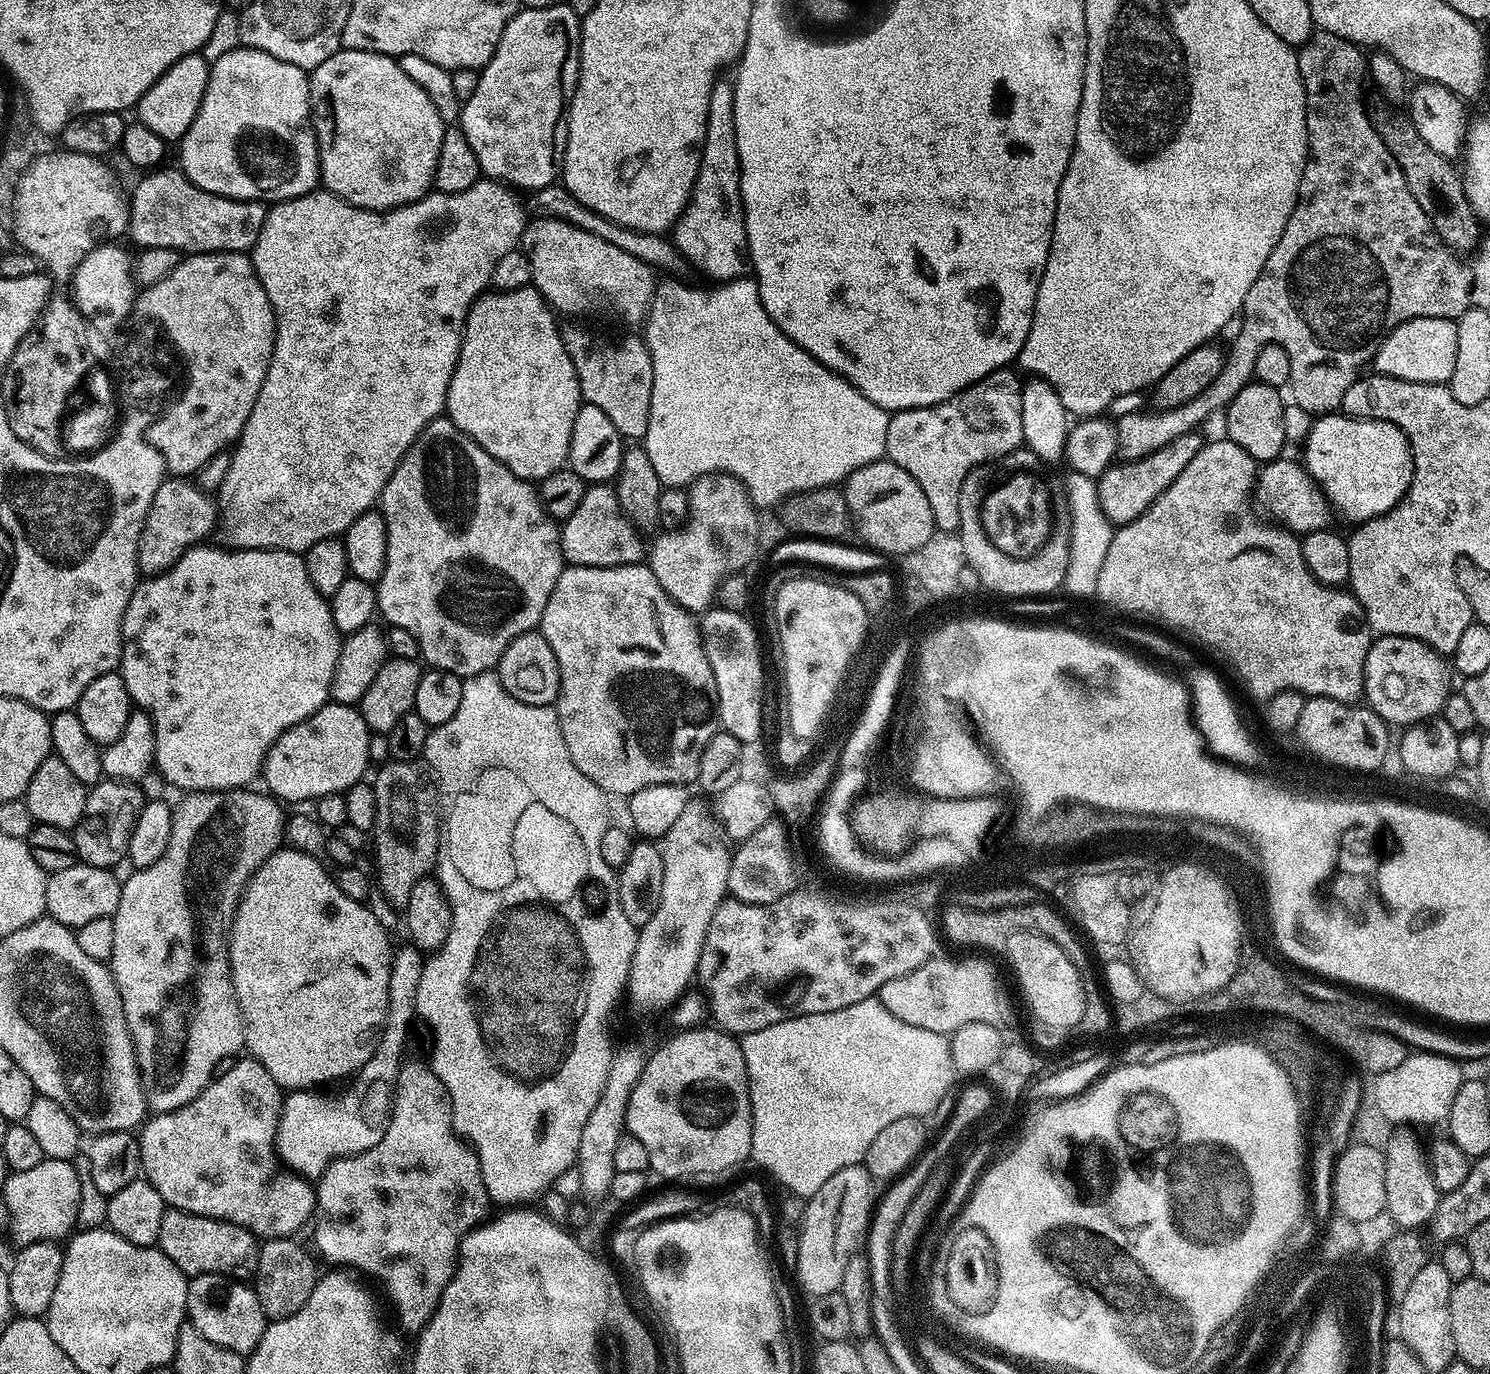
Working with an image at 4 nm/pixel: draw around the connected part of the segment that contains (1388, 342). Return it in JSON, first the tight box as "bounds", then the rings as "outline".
{"bounds":[1374,318,1458,384],"outline":[[[1414,318],[1393,328],[1383,340],[1374,357],[1375,371],[1381,376],[1423,384],[1448,384],[1458,358],[1456,320],[1446,318]]]}

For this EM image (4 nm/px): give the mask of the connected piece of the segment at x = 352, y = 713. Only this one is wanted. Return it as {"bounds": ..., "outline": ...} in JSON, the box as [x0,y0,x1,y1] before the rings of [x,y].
{"bounds":[262,702,370,804],"outline":[[[335,702],[323,704],[314,714],[310,714],[310,718],[298,722],[273,742],[272,749],[268,751],[268,757],[264,760],[262,781],[264,780],[265,786],[263,787],[277,801],[289,800],[292,804],[298,803],[299,800],[314,802],[320,796],[335,792],[345,793],[350,786],[359,784],[365,779],[364,771],[370,768],[369,746],[370,733],[359,707]]]}

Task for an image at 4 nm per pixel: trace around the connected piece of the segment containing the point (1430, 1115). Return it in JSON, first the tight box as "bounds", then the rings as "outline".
{"bounds":[1371,1051,1466,1126],"outline":[[[1413,1051],[1395,1070],[1386,1070],[1371,1089],[1379,1097],[1380,1108],[1388,1113],[1395,1126],[1401,1124],[1436,1124],[1447,1121],[1454,1094],[1466,1079],[1460,1073],[1461,1065],[1449,1056],[1436,1056],[1432,1052]]]}

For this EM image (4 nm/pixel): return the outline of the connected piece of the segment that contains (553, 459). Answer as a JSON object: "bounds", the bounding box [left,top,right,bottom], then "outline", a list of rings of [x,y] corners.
{"bounds":[447,287,582,482],"outline":[[[534,287],[515,289],[513,292],[492,290],[481,295],[480,299],[473,302],[472,308],[468,311],[468,317],[464,323],[464,341],[460,347],[460,357],[448,387],[447,419],[451,420],[454,426],[458,426],[458,430],[466,433],[474,443],[482,446],[482,450],[486,450],[486,454],[490,454],[498,462],[502,462],[518,478],[529,482],[542,481],[567,465],[570,434],[574,434],[574,418],[578,418],[578,410],[582,403],[578,374],[574,370],[574,362],[570,358],[570,354],[566,354],[562,328],[561,325],[556,325],[556,320],[558,321],[557,313],[548,307],[544,296]]]}

